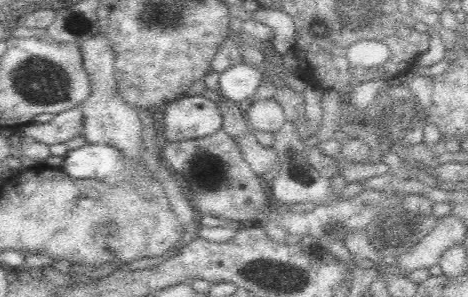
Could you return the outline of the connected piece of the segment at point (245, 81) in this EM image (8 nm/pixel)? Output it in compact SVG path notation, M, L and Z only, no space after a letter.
M240 62L219 74L218 91L221 96L238 103L252 101L261 80L264 80L264 72L259 67Z

